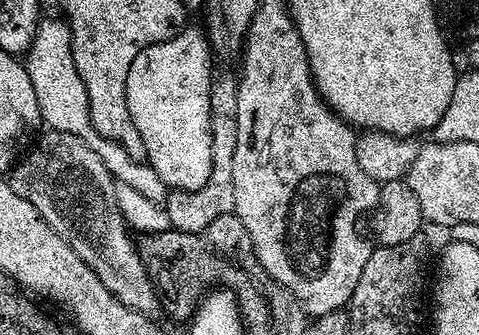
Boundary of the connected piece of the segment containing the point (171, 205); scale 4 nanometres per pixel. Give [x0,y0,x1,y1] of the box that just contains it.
[165,115,237,233]

